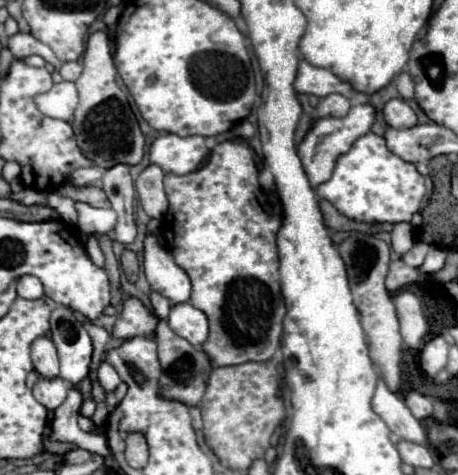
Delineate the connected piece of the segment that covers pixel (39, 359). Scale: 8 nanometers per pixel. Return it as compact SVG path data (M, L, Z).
M48 337L34 339L30 353L32 353L34 369L42 377L58 377L58 355L56 355L54 343Z

